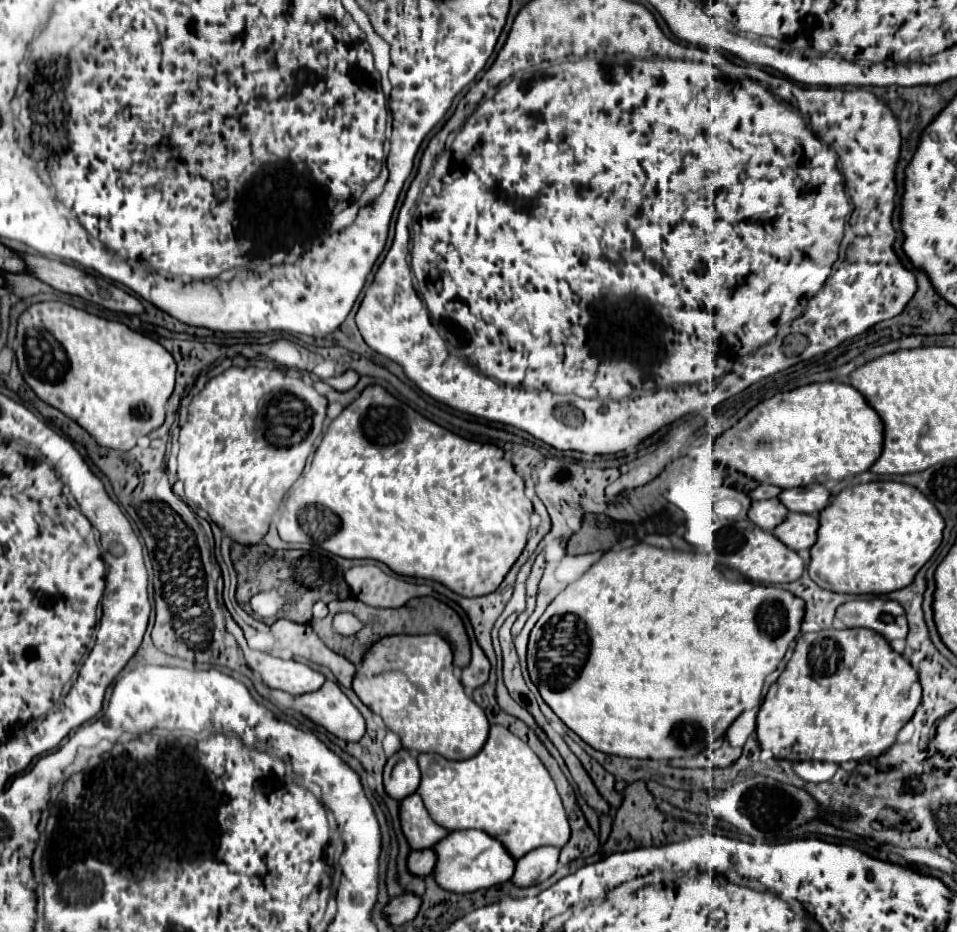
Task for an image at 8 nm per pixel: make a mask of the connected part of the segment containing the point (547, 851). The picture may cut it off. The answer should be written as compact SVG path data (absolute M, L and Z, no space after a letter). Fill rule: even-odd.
M541 846L527 852L523 858L517 860L513 882L517 886L533 886L547 880L557 870L559 852L561 848L557 846Z

